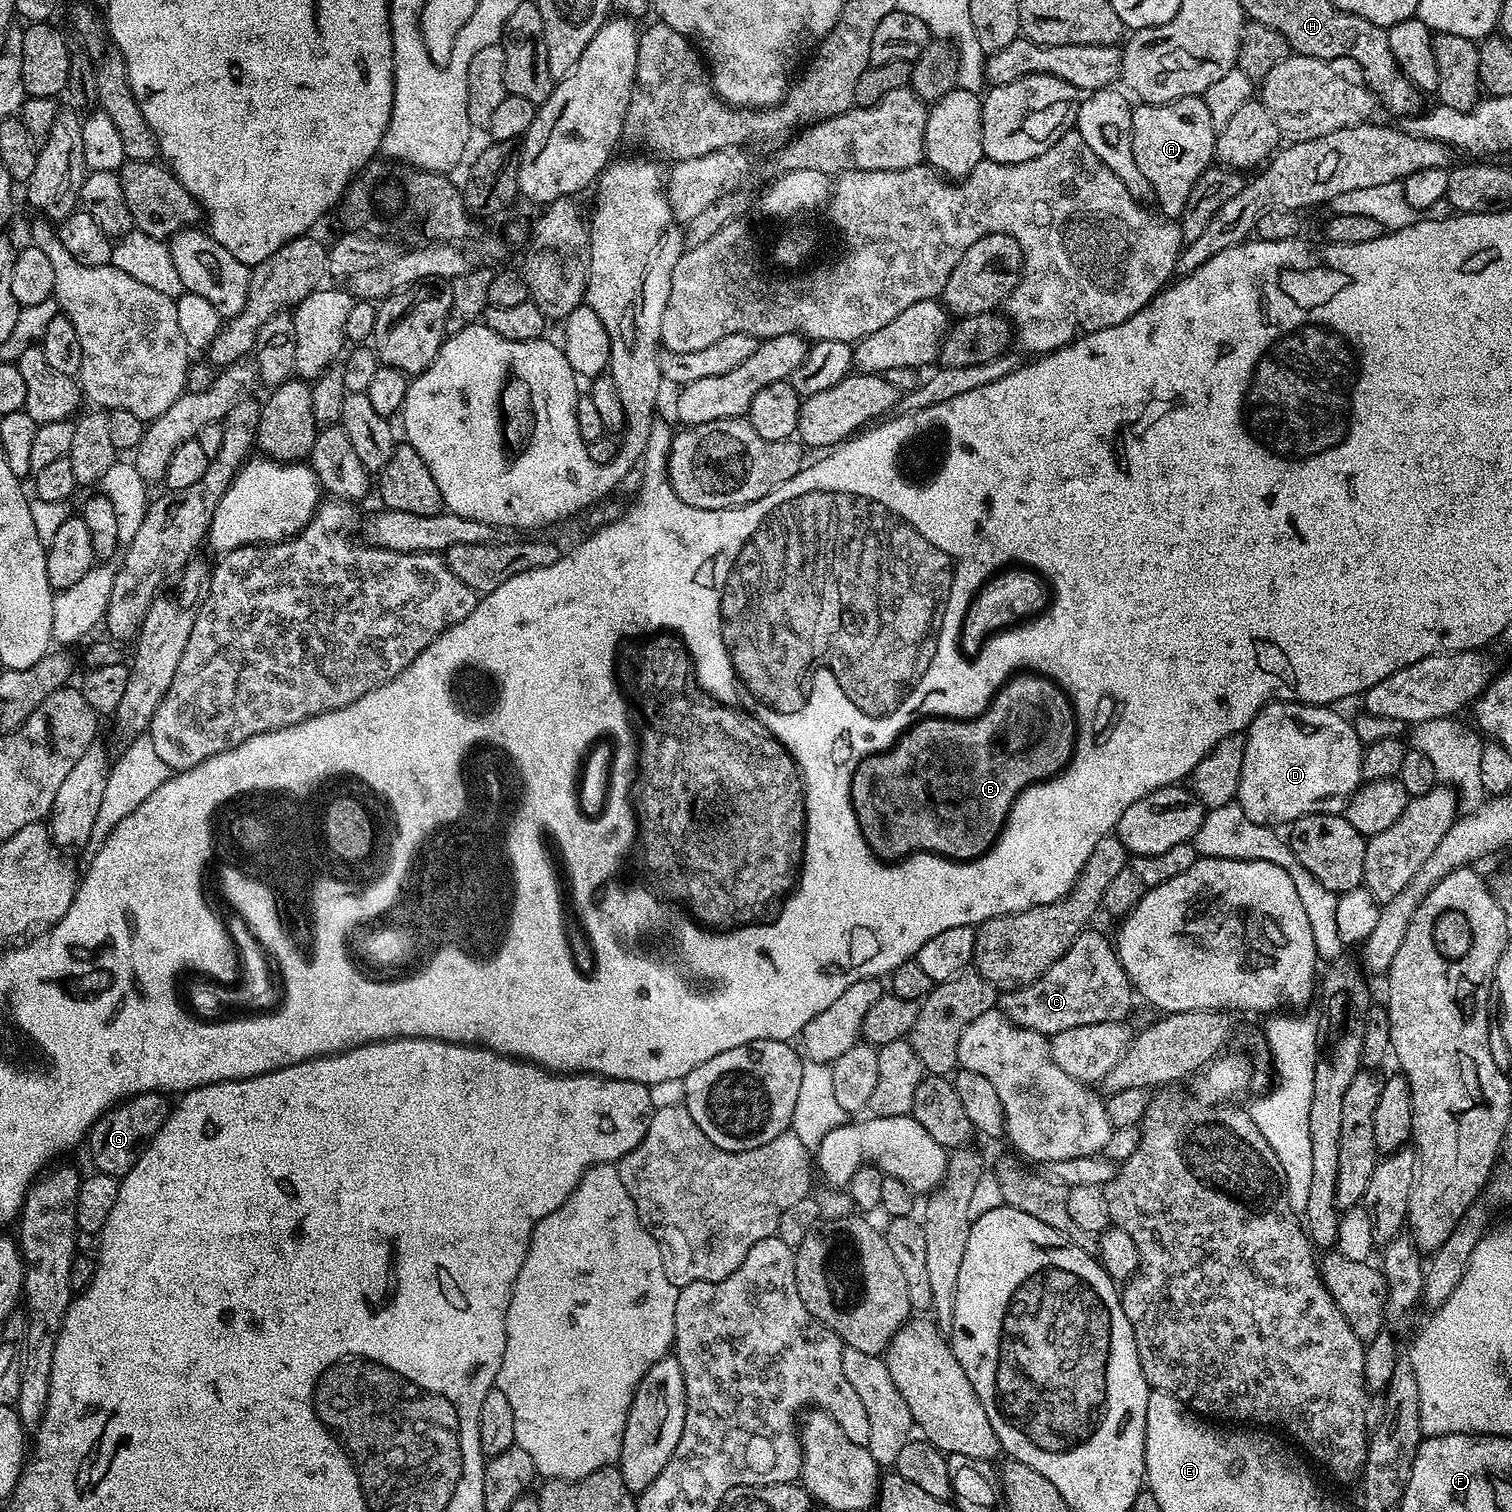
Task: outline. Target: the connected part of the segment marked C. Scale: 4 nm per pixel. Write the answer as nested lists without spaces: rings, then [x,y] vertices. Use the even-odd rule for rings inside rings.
[[[1089,926],[1079,932],[1066,954],[1062,954],[1062,958],[1058,958],[1058,962],[1054,962],[1054,966],[1050,966],[1050,970],[1043,972],[1037,980],[1021,988],[1005,991],[998,1000],[999,1011],[1009,1016],[1018,1026],[1040,1032],[1049,1038],[1062,1030],[1074,1030],[1074,1026],[1127,1021],[1128,1011],[1132,1008],[1132,996],[1134,997],[1132,982],[1128,979],[1113,941],[1111,944],[1102,933],[1095,932],[1094,929],[1095,927]]]

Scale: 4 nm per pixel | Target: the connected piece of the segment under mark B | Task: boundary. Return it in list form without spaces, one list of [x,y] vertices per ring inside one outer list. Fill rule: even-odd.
[[[1039,674],[1013,675],[979,716],[949,719],[945,744],[932,741],[936,736],[932,724],[913,724],[892,747],[860,760],[852,775],[861,829],[873,845],[888,848],[892,858],[913,851],[912,820],[916,820],[920,800],[912,800],[912,796],[920,796],[924,788],[924,800],[928,800],[924,822],[930,829],[924,844],[928,844],[928,852],[950,854],[951,859],[961,862],[977,860],[996,844],[1017,798],[1031,784],[1043,784],[1060,775],[1076,749],[1076,709],[1060,685]],[[943,748],[948,751],[952,773],[932,772],[927,781],[930,786],[926,786],[919,760],[932,751],[933,758],[940,760]]]

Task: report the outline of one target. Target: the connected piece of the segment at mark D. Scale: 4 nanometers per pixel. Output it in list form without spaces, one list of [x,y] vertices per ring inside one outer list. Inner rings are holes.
[[[1278,700],[1265,704],[1246,729],[1246,750],[1242,758],[1242,778],[1238,782],[1235,803],[1255,824],[1269,826],[1291,825],[1292,821],[1311,812],[1343,813],[1348,797],[1362,783],[1362,758],[1365,745],[1361,744],[1353,721],[1336,713],[1332,706],[1298,704],[1294,700]]]

